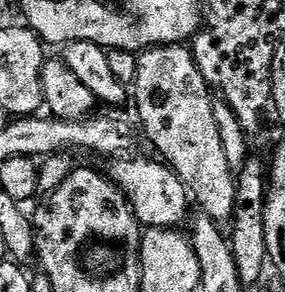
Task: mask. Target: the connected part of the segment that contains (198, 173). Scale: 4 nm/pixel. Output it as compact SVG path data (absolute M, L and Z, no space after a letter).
M153 46L141 53L139 53L136 64L136 88L134 84L134 104L136 100L136 108L140 111L140 124L144 127L144 132L148 135L149 140L153 146L161 152L163 159L167 165L176 172L178 178L187 185L190 189L190 196L193 201L200 203L199 211L205 216L209 216L215 224L221 226L228 226L233 223L232 215L236 209L236 181L237 177L234 171L230 168L230 164L226 160L226 151L223 150L222 137L218 132L218 124L214 118L215 103L213 89L204 81L200 68L196 65L196 57L192 55L192 49L188 46Z

